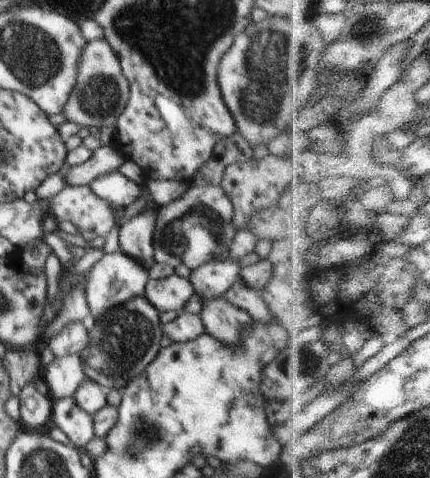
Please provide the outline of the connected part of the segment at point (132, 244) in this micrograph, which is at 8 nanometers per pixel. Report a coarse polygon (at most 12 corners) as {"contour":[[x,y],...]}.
{"contour":[[157,211],[122,223],[120,251],[150,271]]}

